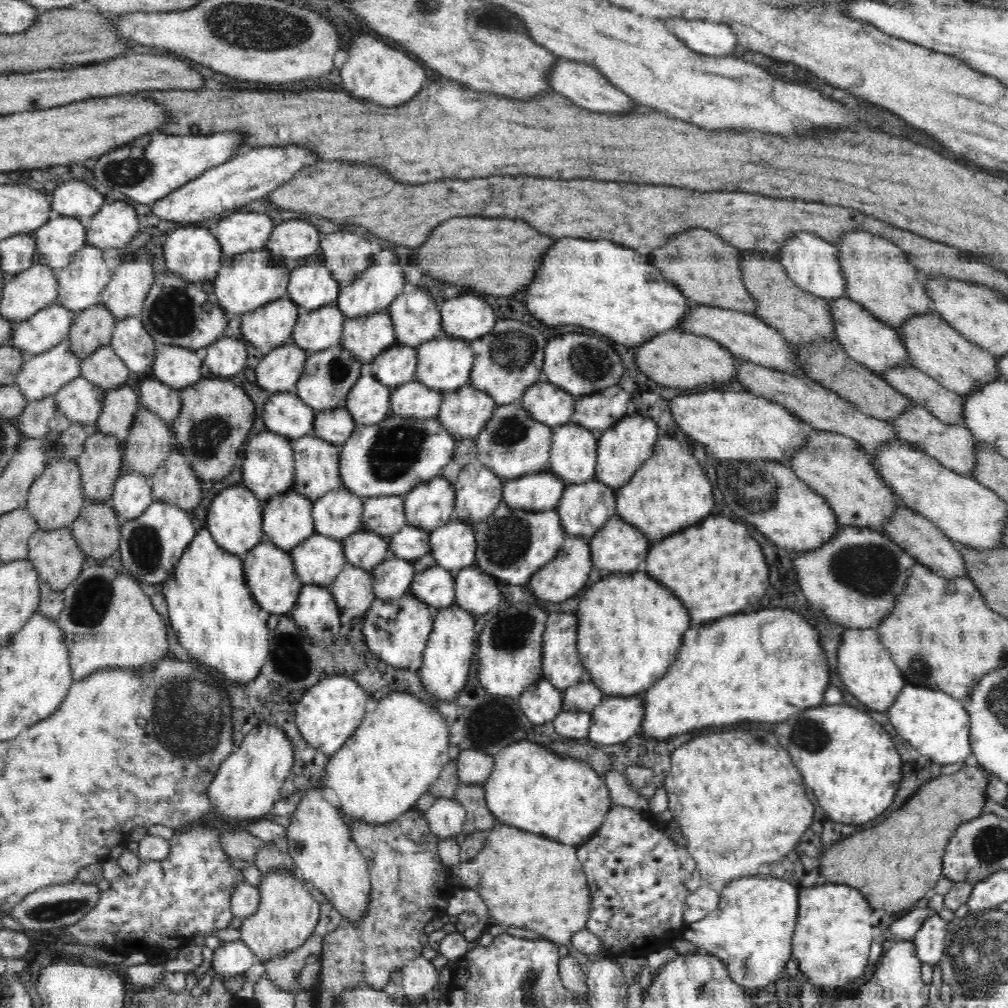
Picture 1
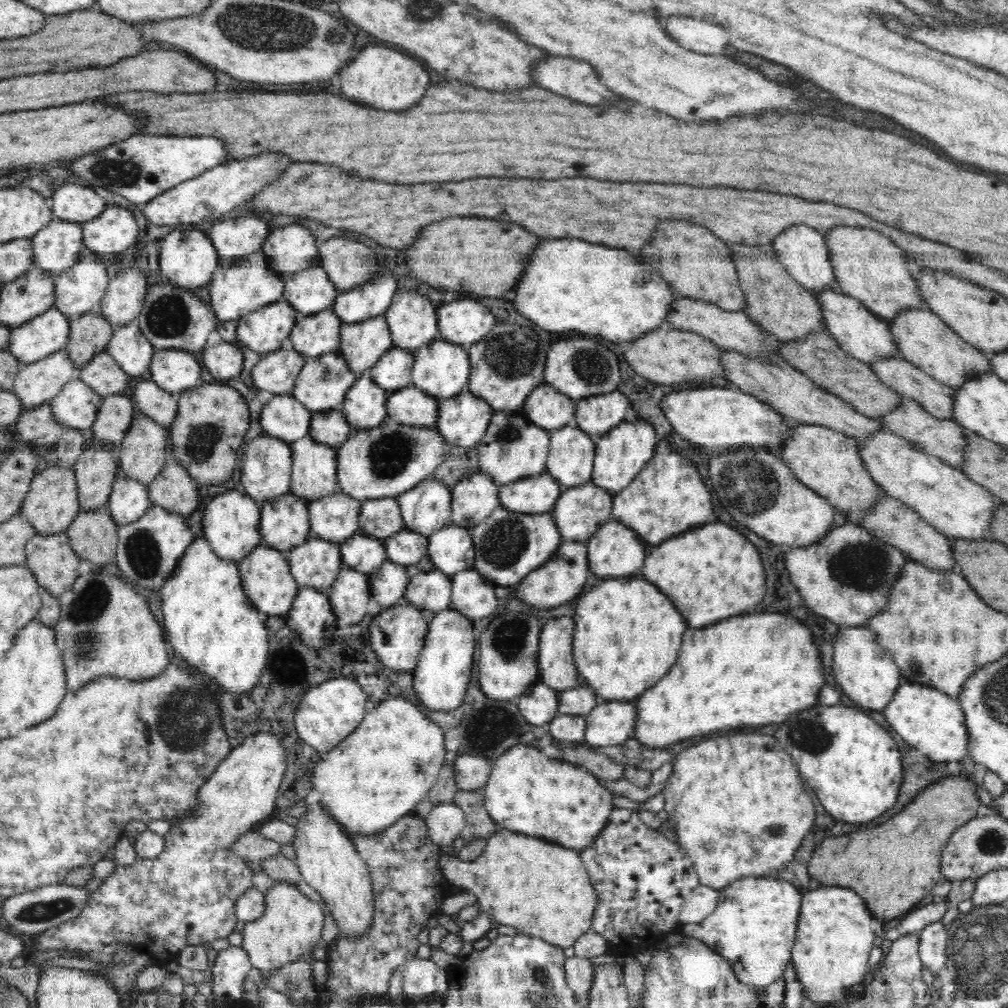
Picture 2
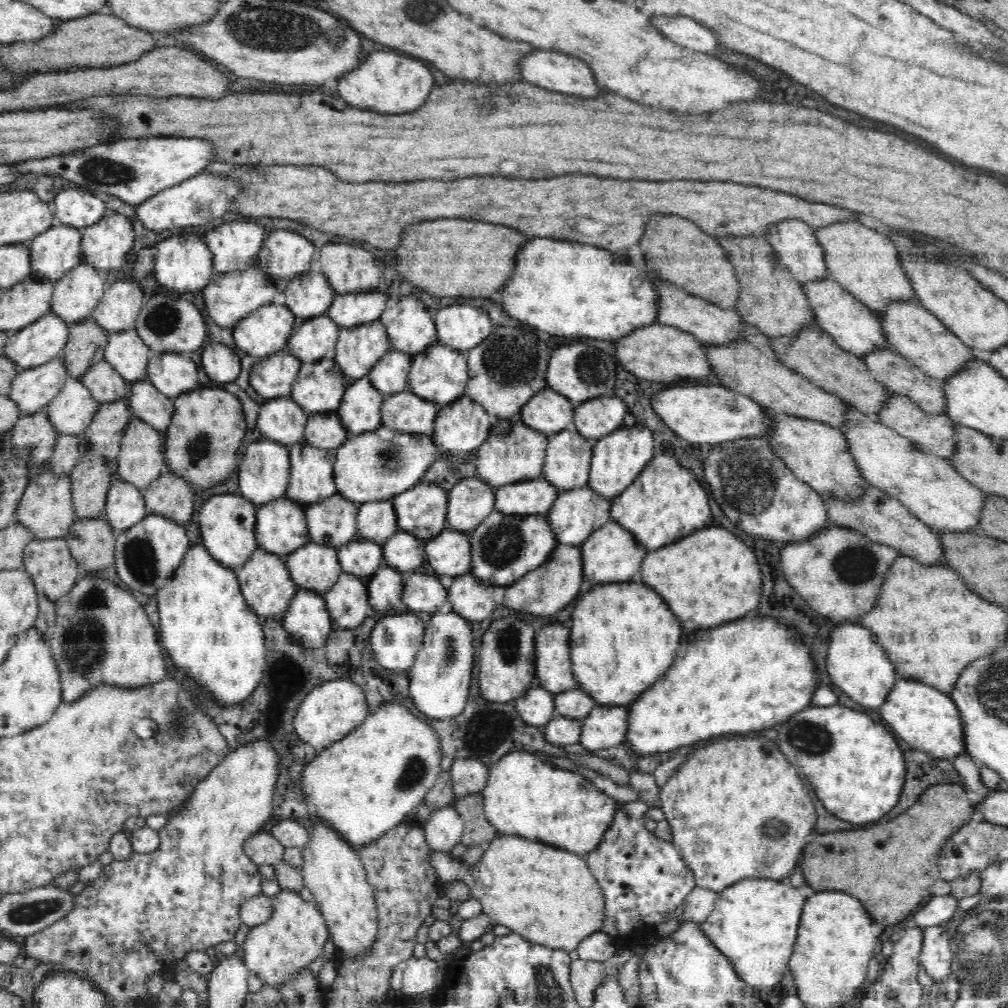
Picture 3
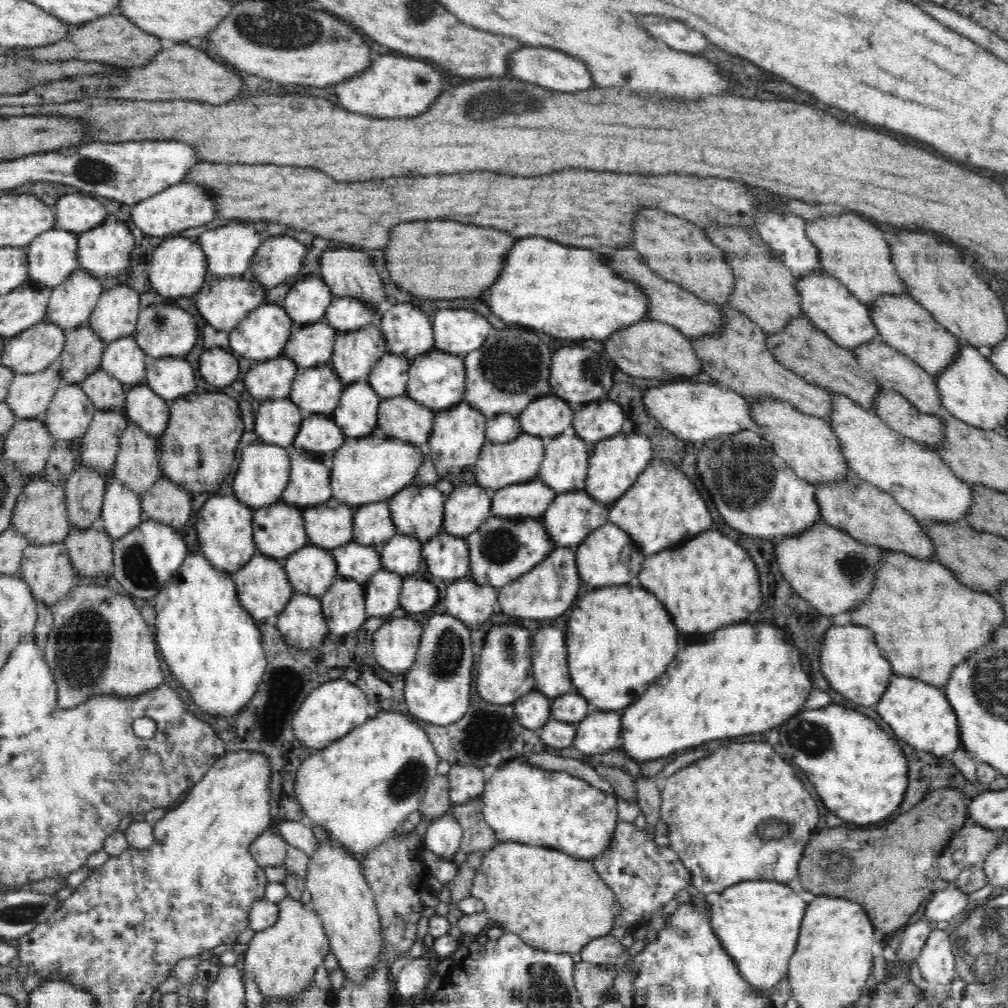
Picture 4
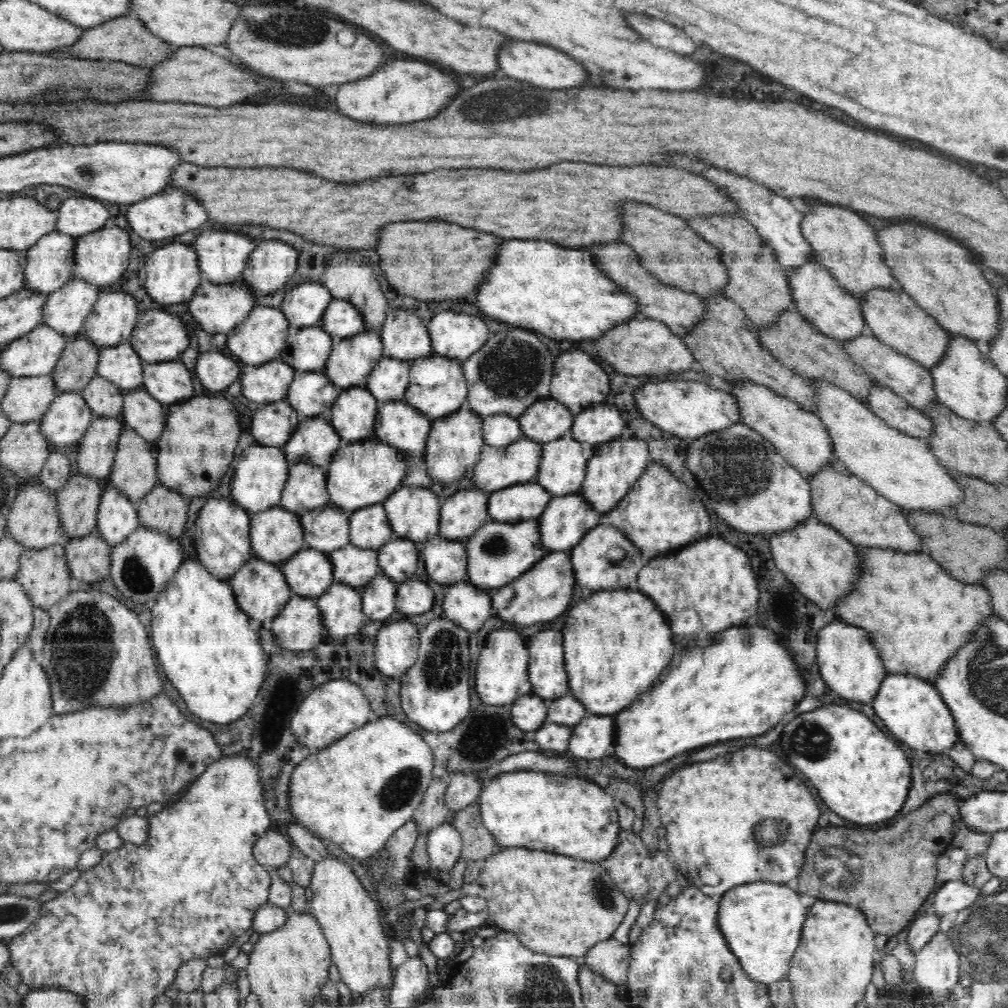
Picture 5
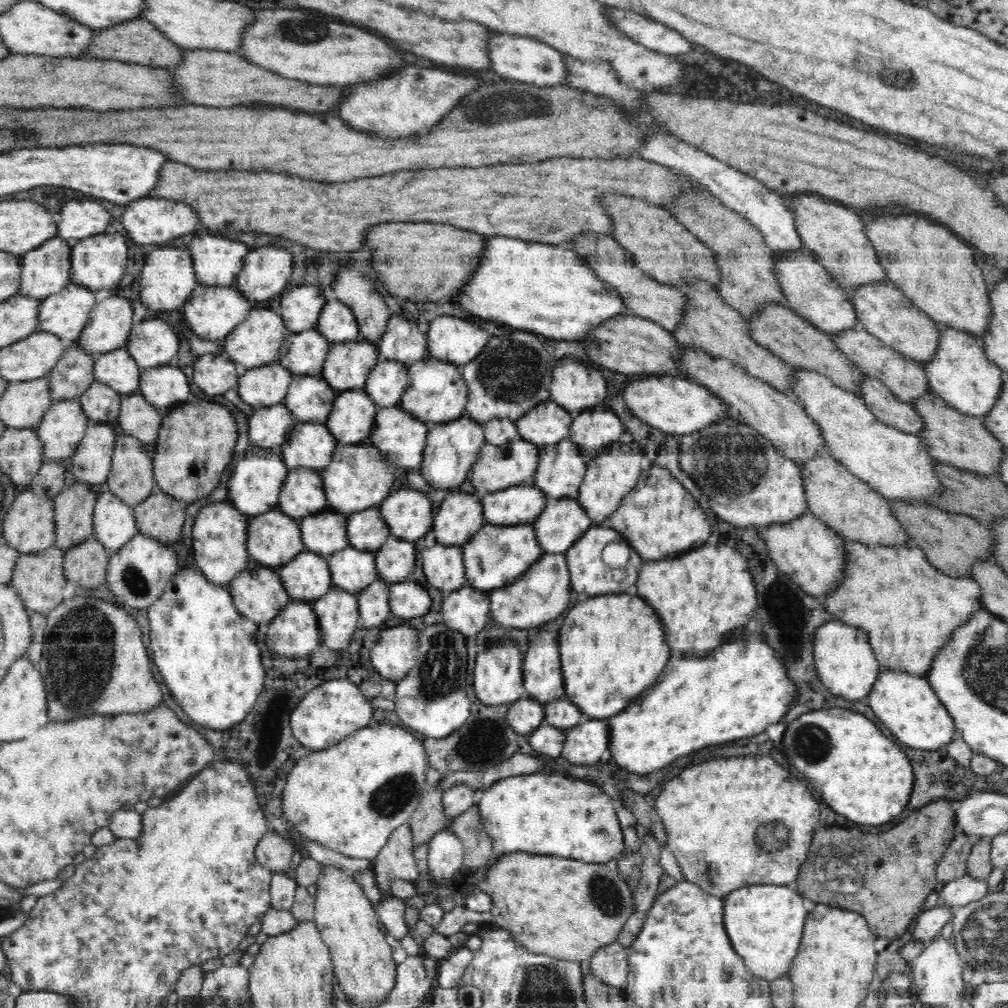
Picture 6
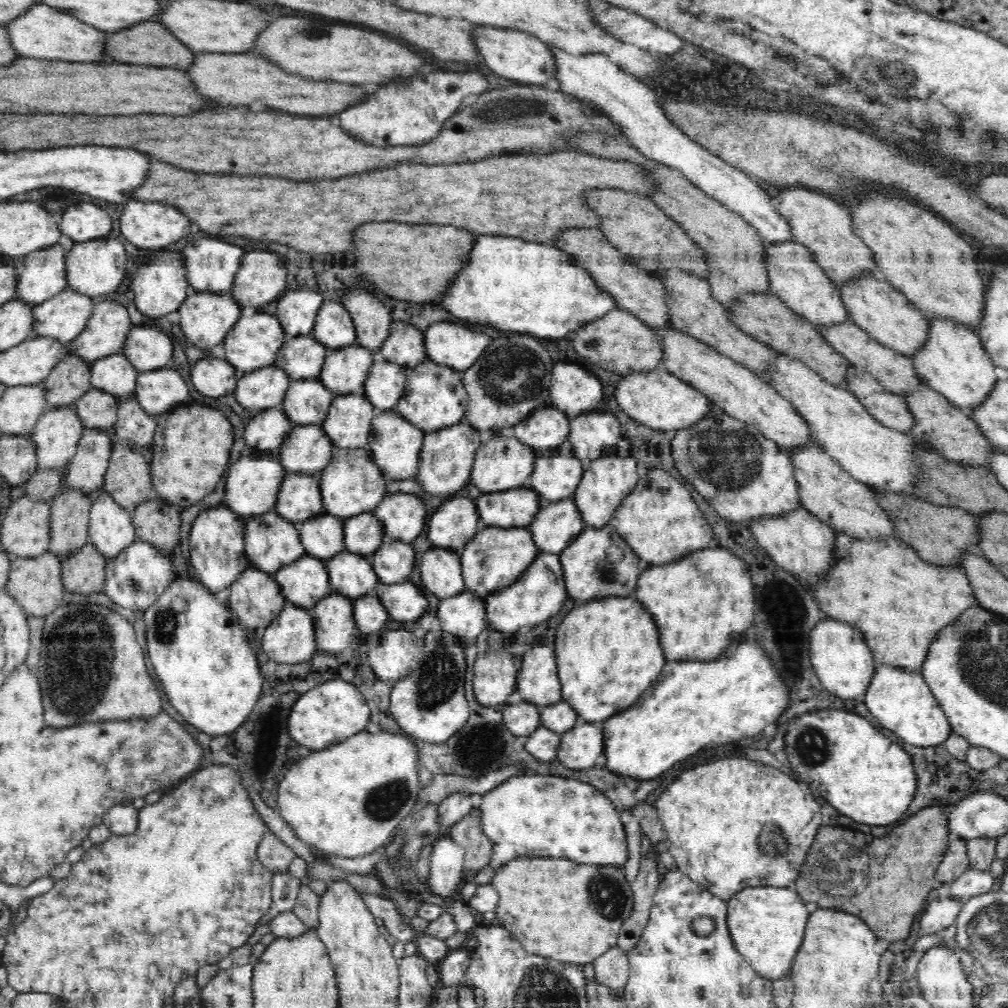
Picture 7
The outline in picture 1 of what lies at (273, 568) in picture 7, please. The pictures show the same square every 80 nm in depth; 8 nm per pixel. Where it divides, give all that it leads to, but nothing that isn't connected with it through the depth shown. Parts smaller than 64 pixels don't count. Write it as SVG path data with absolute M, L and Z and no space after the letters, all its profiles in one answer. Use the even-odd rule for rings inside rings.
M292 488L282 495L262 501L262 524L265 539L290 551L315 533L313 502Z

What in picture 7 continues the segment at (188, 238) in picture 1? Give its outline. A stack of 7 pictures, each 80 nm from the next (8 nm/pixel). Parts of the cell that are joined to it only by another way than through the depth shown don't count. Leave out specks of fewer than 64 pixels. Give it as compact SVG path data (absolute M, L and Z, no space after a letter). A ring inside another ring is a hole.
M162 252L150 264L142 264L131 279L130 290L134 291L134 303L146 318L158 319L177 312L191 293L189 277L180 252Z

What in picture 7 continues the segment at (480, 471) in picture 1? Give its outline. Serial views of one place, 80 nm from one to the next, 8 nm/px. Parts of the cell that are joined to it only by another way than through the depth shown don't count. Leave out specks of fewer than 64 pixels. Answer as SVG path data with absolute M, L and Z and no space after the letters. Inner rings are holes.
M450 498L438 509L431 512L431 518L428 522L428 540L432 547L450 549L462 554L463 548L467 542L470 542L481 527L481 518L478 516L475 501L469 498Z

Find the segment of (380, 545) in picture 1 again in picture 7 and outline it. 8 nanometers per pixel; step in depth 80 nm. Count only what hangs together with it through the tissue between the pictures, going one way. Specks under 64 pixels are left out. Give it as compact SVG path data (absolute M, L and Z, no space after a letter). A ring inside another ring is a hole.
M346 548L333 559L325 561L330 591L356 600L374 591L379 583L371 559Z

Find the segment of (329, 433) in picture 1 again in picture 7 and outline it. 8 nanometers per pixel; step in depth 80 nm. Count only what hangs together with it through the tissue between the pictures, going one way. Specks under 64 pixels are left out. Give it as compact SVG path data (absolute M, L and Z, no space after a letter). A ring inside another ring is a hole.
M294 425L276 455L286 474L317 476L331 463L334 448L321 425Z

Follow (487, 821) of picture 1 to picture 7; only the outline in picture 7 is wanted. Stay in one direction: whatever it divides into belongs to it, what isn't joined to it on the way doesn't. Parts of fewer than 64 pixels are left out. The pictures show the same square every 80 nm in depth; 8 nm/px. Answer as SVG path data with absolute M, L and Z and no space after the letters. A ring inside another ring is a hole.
M473 809L460 822L450 826L447 834L464 849L464 868L478 872L491 861L493 843L484 835L478 809Z

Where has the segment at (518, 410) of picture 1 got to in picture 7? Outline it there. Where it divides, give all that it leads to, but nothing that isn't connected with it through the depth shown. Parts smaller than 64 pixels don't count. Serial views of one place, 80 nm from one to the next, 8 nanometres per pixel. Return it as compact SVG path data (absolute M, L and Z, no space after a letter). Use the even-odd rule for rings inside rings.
M489 435L478 447L471 470L470 482L482 493L493 493L508 489L528 486L528 480L534 470L535 460L533 448L520 442L515 436Z

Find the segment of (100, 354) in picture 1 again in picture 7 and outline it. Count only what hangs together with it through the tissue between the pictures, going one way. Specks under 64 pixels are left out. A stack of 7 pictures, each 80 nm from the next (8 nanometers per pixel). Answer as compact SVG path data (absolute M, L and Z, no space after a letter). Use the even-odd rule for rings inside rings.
M92 387L77 400L75 406L84 428L111 431L117 421L119 403L114 395Z

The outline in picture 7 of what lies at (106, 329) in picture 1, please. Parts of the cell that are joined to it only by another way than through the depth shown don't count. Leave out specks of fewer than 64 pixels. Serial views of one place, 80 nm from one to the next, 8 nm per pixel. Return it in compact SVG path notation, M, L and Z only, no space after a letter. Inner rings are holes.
M62 355L59 363L42 381L48 404L52 408L75 404L92 388L90 367L90 363L76 355Z

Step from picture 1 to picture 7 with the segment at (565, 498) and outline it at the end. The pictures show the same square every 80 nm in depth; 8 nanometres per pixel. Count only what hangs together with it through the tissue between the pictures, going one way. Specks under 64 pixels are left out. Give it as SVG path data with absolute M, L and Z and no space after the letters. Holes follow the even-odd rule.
M574 499L544 504L528 526L540 552L559 555L585 528Z

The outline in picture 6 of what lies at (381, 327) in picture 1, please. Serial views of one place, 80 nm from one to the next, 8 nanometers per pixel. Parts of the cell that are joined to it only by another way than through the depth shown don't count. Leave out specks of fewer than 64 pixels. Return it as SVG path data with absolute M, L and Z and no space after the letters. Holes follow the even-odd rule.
M370 340L331 344L321 376L337 392L364 391L368 375L380 359L378 343Z

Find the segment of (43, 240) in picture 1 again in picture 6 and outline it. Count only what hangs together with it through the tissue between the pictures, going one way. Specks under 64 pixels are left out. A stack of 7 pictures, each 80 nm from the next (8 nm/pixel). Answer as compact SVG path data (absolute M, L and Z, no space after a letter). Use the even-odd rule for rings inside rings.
M52 237L20 258L21 288L19 295L44 300L62 292L71 282L72 249L66 239Z

